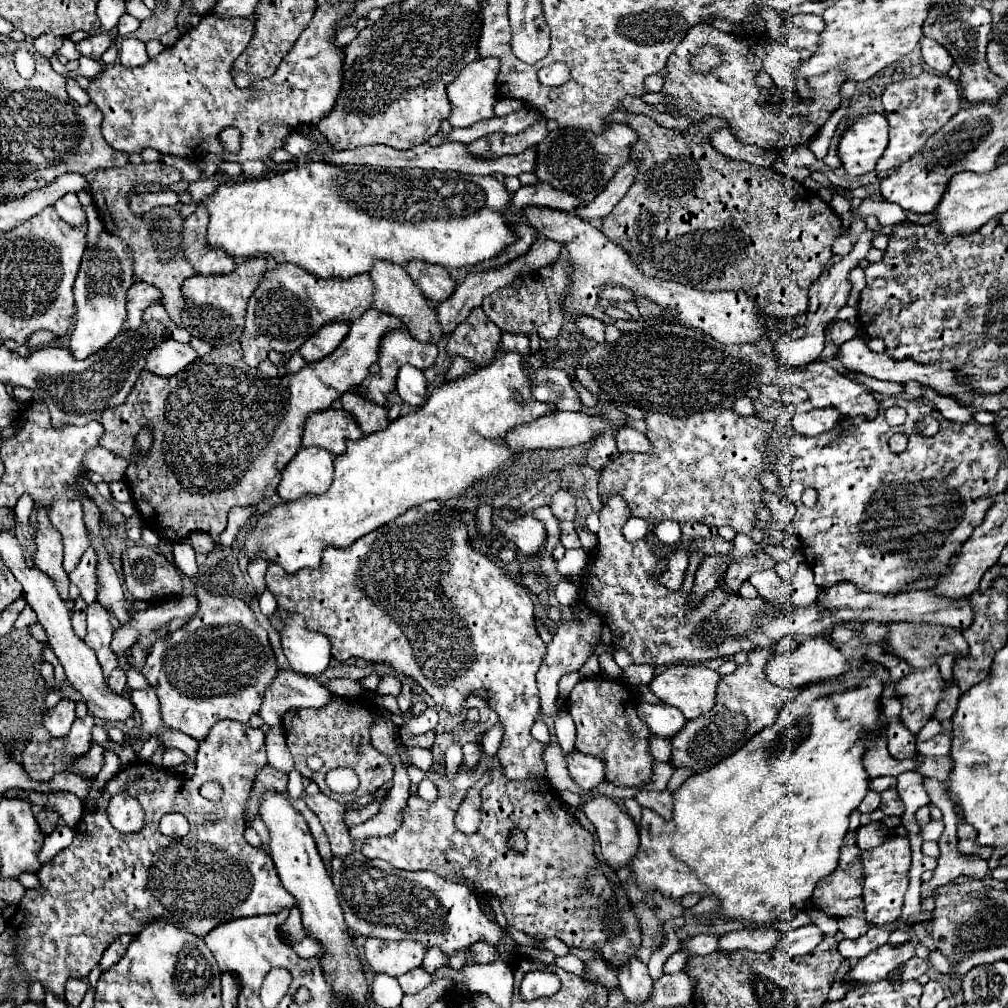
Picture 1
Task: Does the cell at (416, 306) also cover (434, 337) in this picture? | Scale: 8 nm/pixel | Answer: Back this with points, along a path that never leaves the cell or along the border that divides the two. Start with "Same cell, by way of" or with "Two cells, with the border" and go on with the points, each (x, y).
Same cell, by way of (434, 332)

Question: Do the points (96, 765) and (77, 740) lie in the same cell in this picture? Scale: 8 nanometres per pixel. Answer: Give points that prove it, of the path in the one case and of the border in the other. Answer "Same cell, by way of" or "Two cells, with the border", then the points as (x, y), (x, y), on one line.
Two cells, with the border (69, 771), (68, 764), (70, 760), (86, 754), (93, 743)

